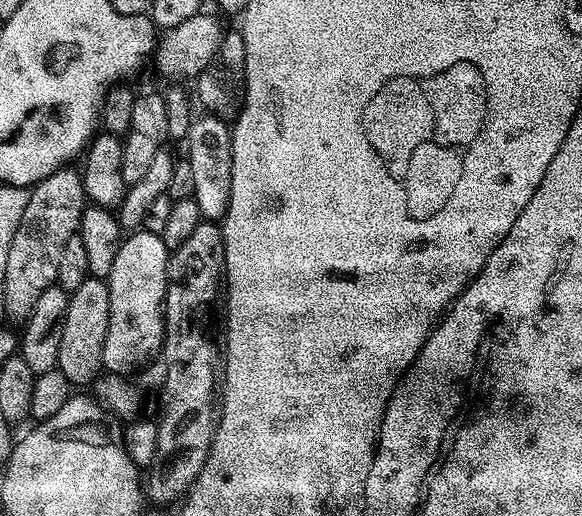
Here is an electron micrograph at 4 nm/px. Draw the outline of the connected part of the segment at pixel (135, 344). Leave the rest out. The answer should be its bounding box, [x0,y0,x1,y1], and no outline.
[102,228,170,375]

